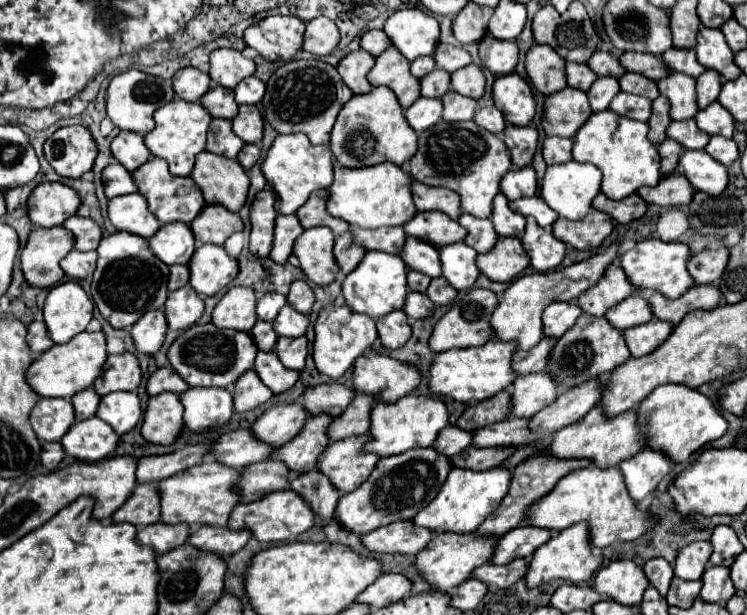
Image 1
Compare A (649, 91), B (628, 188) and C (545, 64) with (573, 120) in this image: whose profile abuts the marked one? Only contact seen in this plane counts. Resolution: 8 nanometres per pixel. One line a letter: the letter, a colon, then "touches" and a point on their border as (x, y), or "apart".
A: apart
B: touches (582, 124)
C: touches (557, 91)

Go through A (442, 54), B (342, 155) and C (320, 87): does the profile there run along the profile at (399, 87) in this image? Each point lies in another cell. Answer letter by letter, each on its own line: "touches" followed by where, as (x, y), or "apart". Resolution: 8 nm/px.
A: apart
B: touches (393, 92)
C: apart

